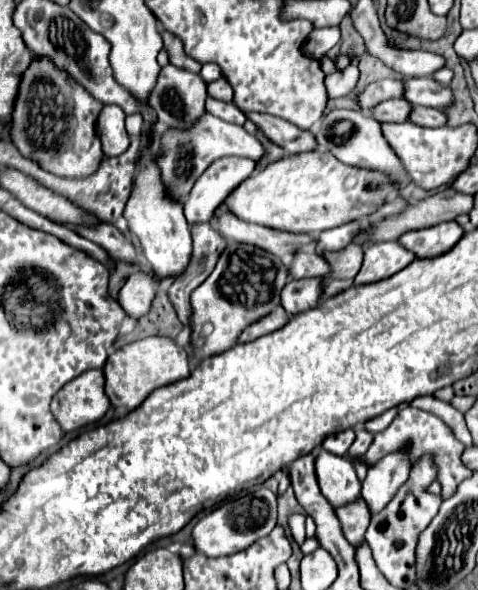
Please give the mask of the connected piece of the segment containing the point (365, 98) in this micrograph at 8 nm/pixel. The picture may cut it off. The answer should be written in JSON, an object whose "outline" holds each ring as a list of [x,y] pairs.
{"outline":[[[382,79],[382,81],[374,81],[370,83],[358,97],[356,103],[360,105],[362,111],[368,111],[372,107],[376,107],[378,103],[392,99],[392,97],[402,97],[402,81],[396,79]]]}

